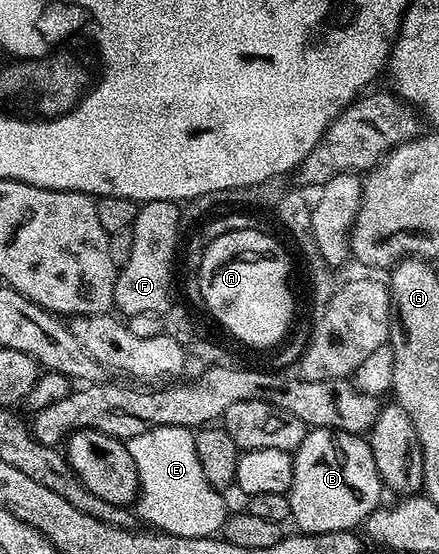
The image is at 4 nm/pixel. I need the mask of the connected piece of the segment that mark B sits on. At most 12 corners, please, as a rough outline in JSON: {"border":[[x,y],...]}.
{"border":[[306,431],[287,493],[302,533],[348,532],[382,503],[364,435]]}

